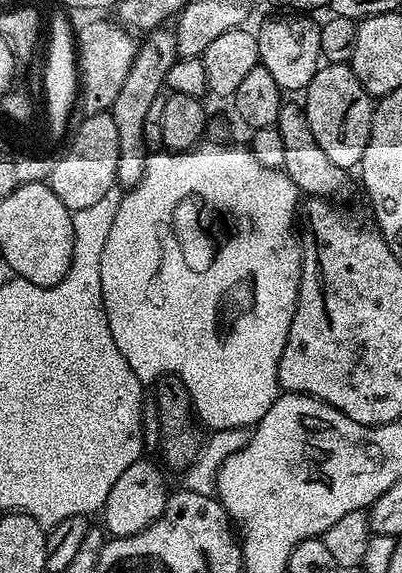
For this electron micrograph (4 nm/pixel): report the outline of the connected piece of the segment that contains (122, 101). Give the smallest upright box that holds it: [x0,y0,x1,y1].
[112,28,178,191]

